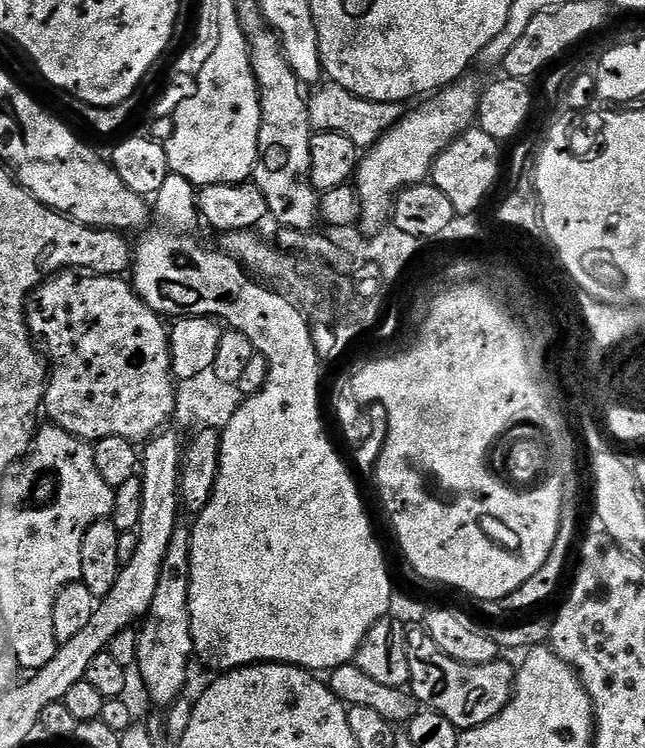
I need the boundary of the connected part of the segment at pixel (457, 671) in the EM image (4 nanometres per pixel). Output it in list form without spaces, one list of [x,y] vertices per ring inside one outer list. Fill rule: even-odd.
[[[413,635],[408,645],[410,691],[416,697],[417,705],[442,714],[442,718],[450,718],[456,728],[463,730],[490,722],[512,701],[517,669],[513,665],[511,668],[507,659],[501,658],[482,666],[454,662],[454,658],[442,654],[442,650],[420,636]]]

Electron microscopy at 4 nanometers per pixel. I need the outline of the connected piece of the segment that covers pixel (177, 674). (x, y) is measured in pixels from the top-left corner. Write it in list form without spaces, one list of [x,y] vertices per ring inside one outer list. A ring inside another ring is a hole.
[[[176,525],[166,559],[159,574],[157,593],[148,611],[136,648],[138,672],[149,698],[158,706],[174,703],[188,678],[187,668],[194,658],[192,623],[189,612],[189,582],[192,580],[191,525]]]

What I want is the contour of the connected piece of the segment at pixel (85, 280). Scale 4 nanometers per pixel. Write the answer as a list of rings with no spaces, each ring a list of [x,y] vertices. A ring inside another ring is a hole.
[[[65,270],[57,272],[54,276],[49,276],[39,288],[35,288],[29,295],[26,309],[28,318],[28,331],[42,345],[46,353],[49,366],[48,389],[44,395],[42,405],[43,411],[48,411],[47,419],[53,424],[57,424],[62,430],[66,430],[72,436],[77,436],[80,440],[95,442],[102,438],[126,438],[133,442],[144,442],[157,435],[165,427],[164,424],[170,421],[176,414],[176,394],[178,381],[172,375],[172,355],[168,345],[169,329],[160,313],[146,306],[144,299],[138,295],[135,288],[127,279],[118,276],[97,276],[95,274],[81,274],[76,270]]]

